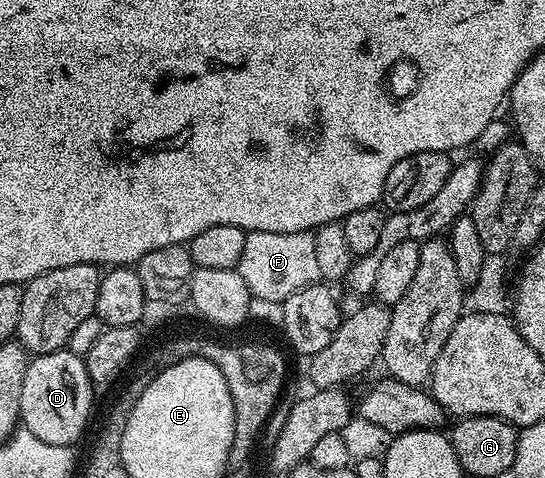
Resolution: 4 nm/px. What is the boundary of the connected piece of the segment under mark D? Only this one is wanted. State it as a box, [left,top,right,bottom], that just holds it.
[20,350,94,445]

